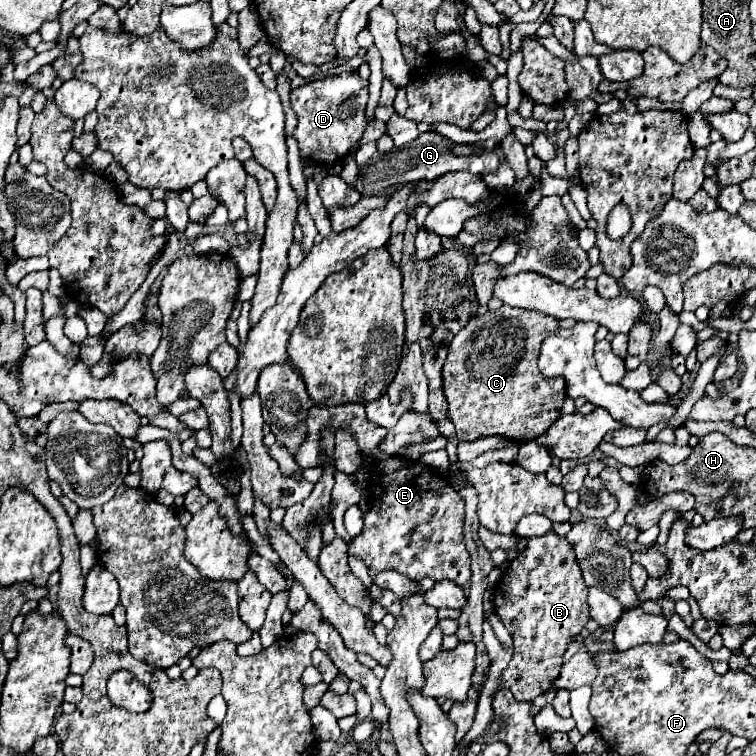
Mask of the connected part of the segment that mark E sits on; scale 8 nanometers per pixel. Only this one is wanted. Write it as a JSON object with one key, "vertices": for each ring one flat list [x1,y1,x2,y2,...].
{"vertices":[[336,405,336,407,312,407,306,417,306,439,304,443,298,445,298,451,294,455,296,463,306,469,306,467,318,467,324,459,324,451,320,447,322,443,322,431,354,431,354,439,360,447,360,455,372,459,372,495,370,495,370,509,364,517,364,529,360,535,352,537,348,543,348,555,358,557,360,561,366,563,370,571,384,571,384,569,394,569,408,579,420,581,420,579,434,579,434,581,454,581,458,585,466,585,472,577,470,573,470,553,466,551,466,543,462,537,462,527,464,527,464,501,462,497,454,491,454,487,446,481,446,475,434,471,420,459,410,461,408,457,394,457,386,455,380,451,380,441,386,437,386,429,370,423,364,413,364,405]]}

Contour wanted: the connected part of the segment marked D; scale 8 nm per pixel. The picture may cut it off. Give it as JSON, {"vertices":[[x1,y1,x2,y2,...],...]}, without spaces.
{"vertices":[[344,71,340,75,328,75,324,79,302,85,290,93,290,105,298,115,298,125,294,129,294,139,300,147,300,157,310,159,320,167,342,163,350,149,360,141,368,119,368,81,356,71]]}

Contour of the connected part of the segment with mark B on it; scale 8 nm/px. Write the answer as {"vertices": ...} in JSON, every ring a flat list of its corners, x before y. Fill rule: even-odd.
{"vertices":[[554,531,542,537,530,537,526,551,518,555,510,563,506,573,500,577,500,581,494,587,494,611,514,639,514,655,508,667,502,671,502,687,510,689,516,699,532,701,534,697,552,689,560,673,562,655,570,639,578,635,584,629,586,621,590,619,586,595,588,595,588,587,584,585,578,561,572,553,572,545,566,537,560,537]]}

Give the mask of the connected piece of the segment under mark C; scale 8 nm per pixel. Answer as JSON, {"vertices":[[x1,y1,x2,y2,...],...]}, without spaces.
{"vertices":[[508,305,500,307,494,313,486,311,478,317,470,317,468,325,452,339,442,371,444,393,448,401,448,417,456,427,458,441,474,441,476,437,502,435,520,443,546,433,546,429,556,421,556,417,560,417,560,409,566,397,564,377,542,377,536,367,536,361,540,353,540,341,556,329,558,321,554,317]]}

